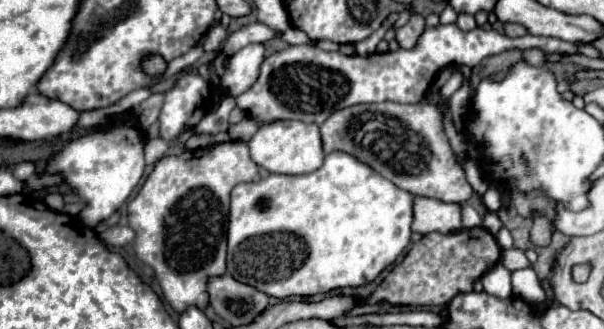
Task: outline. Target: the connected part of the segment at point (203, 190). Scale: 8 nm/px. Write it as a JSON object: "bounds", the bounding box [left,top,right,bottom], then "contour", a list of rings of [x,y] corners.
{"bounds":[127,141,259,313],"contour":[[[243,141],[217,143],[215,147],[183,151],[181,155],[167,155],[155,163],[155,169],[145,179],[139,193],[127,205],[129,225],[135,231],[133,249],[137,257],[155,269],[155,277],[163,289],[169,305],[183,313],[187,307],[207,307],[207,281],[225,273],[227,255],[227,219],[229,219],[229,193],[235,185],[259,181],[259,167],[249,157],[249,147]]]}

